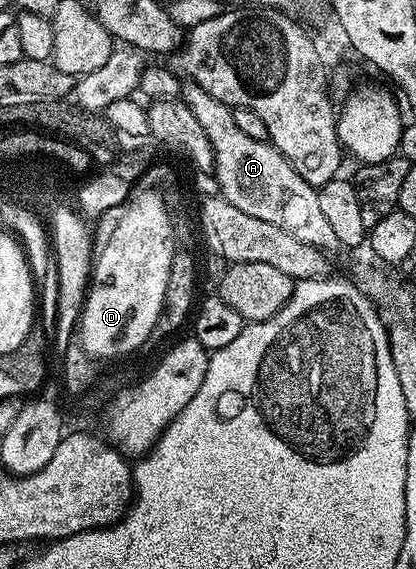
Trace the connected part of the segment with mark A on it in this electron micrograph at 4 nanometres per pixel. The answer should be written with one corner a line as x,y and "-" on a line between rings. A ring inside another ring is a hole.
186,81
181,88
181,98
195,114
195,119
199,120
211,142
220,197
247,212
247,216
256,216
258,220
267,220
267,224
283,228
283,232
291,232
291,236
303,240
305,244
326,252
342,249
339,236
335,236
331,223
319,209
318,187
307,184
307,180
303,180
303,176
299,176
293,165
268,141
251,140
251,136
239,132
233,110
215,100
215,96
203,88

